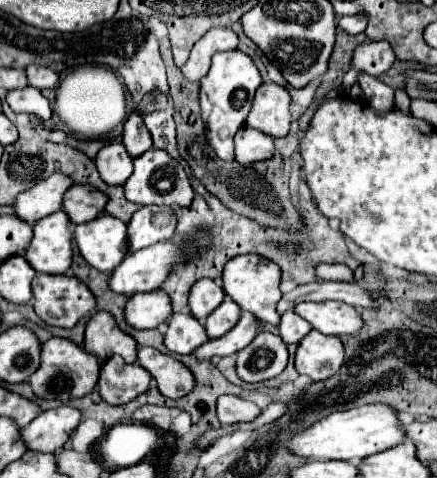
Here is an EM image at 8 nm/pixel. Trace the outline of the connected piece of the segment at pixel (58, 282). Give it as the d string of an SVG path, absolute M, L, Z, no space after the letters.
M36 274L32 280L32 308L48 326L72 328L76 322L94 310L90 290L74 276Z

